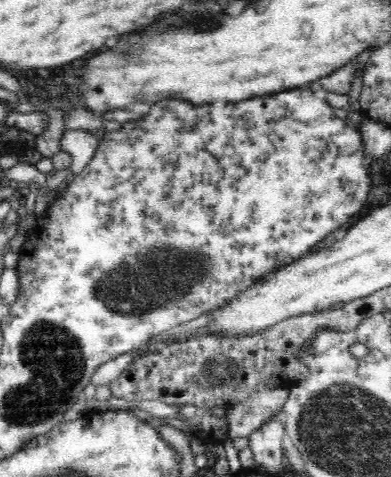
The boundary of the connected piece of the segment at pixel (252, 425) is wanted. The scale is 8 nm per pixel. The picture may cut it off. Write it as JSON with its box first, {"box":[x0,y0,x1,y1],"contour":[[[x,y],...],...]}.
{"box":[228,388,289,438],"contour":[[[275,388],[265,392],[253,392],[243,403],[228,410],[229,438],[250,438],[263,424],[269,423],[281,413],[289,398],[289,389]]]}

